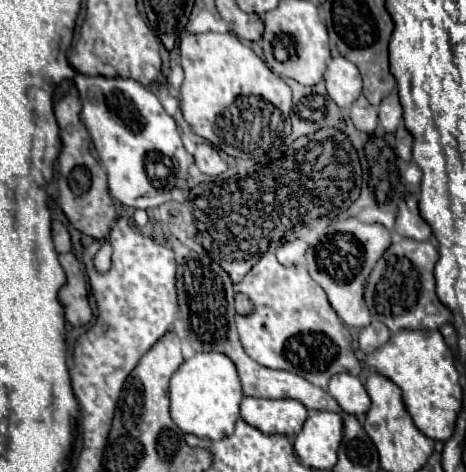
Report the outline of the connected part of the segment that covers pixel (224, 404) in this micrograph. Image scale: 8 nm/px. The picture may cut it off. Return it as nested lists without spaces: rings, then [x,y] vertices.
[[[196,353],[184,361],[170,381],[170,413],[174,423],[184,431],[202,439],[224,439],[232,435],[240,417],[242,387],[236,365],[224,353]]]

